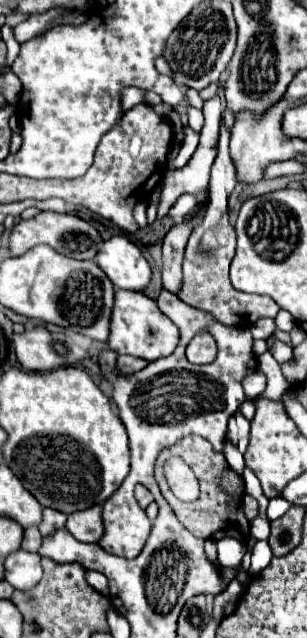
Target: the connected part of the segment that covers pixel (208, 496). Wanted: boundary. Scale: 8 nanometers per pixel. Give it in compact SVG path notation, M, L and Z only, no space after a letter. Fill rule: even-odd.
M186 437L186 439L182 439L180 443L176 443L176 445L168 447L168 449L164 449L164 451L158 455L158 461L156 461L156 481L158 481L158 485L160 485L160 491L162 491L164 499L166 499L166 501L170 503L170 507L174 509L176 517L182 521L182 525L184 525L192 535L196 535L196 537L200 537L200 539L210 539L210 541L212 541L212 539L218 541L220 537L228 535L230 531L234 531L234 529L238 529L238 527L240 527L240 533L246 529L246 527L244 527L246 523L240 521L240 519L244 517L244 511L242 511L242 495L228 499L228 493L220 487L220 477L226 475L226 473L230 473L230 471L232 471L232 469L230 469L230 465L226 463L226 457L224 457L222 453L218 453L218 451L210 445L210 441L206 441L206 439L202 439L202 437ZM168 457L180 457L180 459L184 459L184 461L190 465L190 469L194 471L196 479L200 481L200 497L198 497L196 501L184 503L184 501L176 499L174 493L170 491L168 481L166 481L166 477L164 477L164 463L166 463ZM230 517L238 517L238 523L234 523Z

